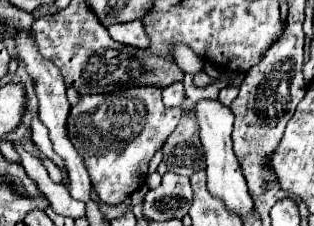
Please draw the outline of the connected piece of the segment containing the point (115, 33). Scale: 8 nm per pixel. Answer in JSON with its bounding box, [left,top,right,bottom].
[108,21,148,49]

